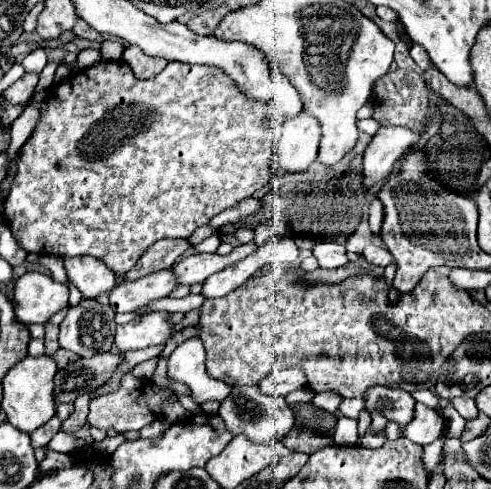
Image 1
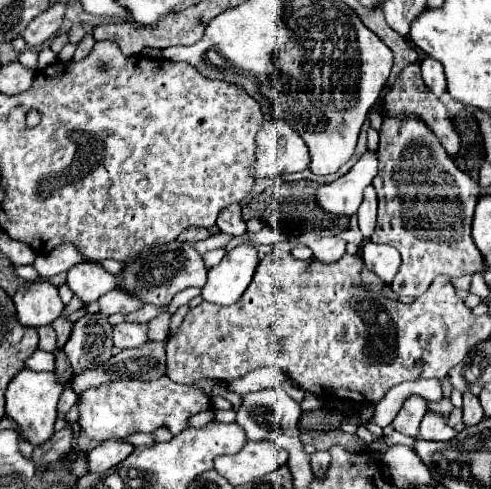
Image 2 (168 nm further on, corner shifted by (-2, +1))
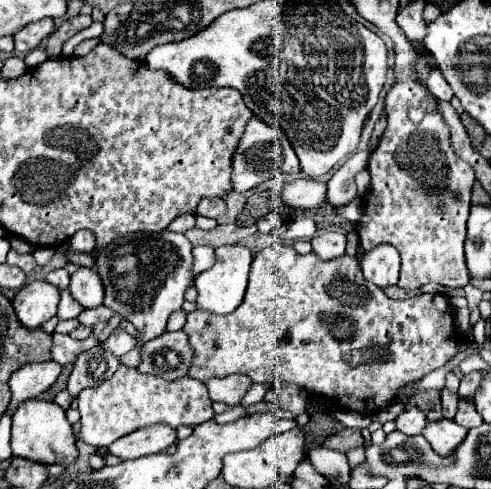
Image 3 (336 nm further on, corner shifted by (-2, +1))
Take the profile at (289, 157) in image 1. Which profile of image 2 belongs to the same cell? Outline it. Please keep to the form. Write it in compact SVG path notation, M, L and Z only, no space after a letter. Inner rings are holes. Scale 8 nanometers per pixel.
M269 120L257 134L257 178L303 172L309 168L309 162L309 146L289 122Z

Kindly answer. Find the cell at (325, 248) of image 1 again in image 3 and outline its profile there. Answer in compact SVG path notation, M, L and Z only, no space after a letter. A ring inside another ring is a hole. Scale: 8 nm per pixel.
M325 232L319 236L313 236L311 240L313 252L321 260L333 260L345 254L345 234L341 232Z

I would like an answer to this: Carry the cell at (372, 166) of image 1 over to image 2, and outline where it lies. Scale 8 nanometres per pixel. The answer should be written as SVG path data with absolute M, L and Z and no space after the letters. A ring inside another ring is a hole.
M365 150L365 154L357 160L357 164L335 182L321 186L315 194L317 202L329 214L357 214L357 208L363 200L363 190L371 184L371 180L379 174L379 156L377 150Z

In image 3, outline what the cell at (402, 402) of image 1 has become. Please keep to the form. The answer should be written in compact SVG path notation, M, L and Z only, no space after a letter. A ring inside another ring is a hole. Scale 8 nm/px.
M409 404L409 406L395 418L395 424L397 424L397 430L399 430L399 432L405 432L405 434L409 434L409 436L415 436L415 434L421 434L421 430L427 426L427 418L425 418L425 414L423 414L417 406Z

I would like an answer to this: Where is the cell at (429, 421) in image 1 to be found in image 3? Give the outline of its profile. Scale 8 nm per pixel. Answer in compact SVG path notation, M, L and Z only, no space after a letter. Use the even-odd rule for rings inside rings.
M439 420L439 422L429 422L423 430L423 436L437 454L449 456L453 454L453 450L461 446L461 442L467 436L467 430L451 420Z

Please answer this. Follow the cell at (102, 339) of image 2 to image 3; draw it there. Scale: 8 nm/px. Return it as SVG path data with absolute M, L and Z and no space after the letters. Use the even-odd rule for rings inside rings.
M95 346L93 350L81 354L81 358L75 362L73 372L69 376L67 390L69 394L77 396L83 388L93 388L107 378L111 378L119 368L119 360L111 354L105 354L101 346Z

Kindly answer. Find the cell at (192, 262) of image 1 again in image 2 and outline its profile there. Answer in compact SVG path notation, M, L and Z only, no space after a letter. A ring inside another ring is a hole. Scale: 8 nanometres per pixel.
M179 240L155 246L153 250L147 250L145 254L133 258L131 262L125 264L125 270L121 274L121 286L125 286L125 290L137 294L147 304L157 306L167 306L177 292L189 286L203 288L205 282L207 282L207 266L203 262L203 256L191 244L183 244L179 248Z

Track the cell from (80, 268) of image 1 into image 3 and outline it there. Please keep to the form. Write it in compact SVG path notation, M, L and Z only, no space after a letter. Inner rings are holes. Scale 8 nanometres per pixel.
M79 268L71 274L69 292L83 308L97 308L103 304L103 282L93 268Z

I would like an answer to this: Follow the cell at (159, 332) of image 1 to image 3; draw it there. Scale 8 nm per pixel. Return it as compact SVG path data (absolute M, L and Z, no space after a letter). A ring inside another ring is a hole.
M117 328L105 342L101 342L101 346L107 350L107 352L111 352L113 356L123 356L123 354L127 354L129 350L133 350L133 346L137 344L137 340L135 338L131 338L125 330L121 330L121 328Z

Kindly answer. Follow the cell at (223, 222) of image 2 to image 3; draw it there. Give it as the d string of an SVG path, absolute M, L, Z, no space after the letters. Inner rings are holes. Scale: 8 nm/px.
M201 198L199 200L199 204L197 204L197 214L201 214L201 216L207 216L207 218L219 218L219 216L223 216L225 214L225 202L223 202L223 198Z

